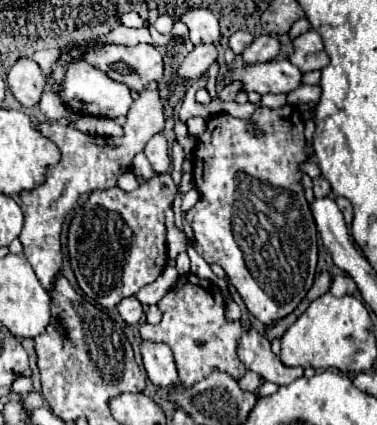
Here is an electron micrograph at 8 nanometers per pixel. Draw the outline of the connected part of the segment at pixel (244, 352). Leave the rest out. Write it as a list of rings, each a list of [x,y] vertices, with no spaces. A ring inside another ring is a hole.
[[[247,329],[243,339],[239,341],[237,353],[239,353],[239,359],[245,363],[245,367],[249,371],[255,371],[265,381],[271,381],[277,385],[289,385],[303,375],[301,367],[283,365],[279,357],[273,355],[265,335],[257,333],[255,329]]]

